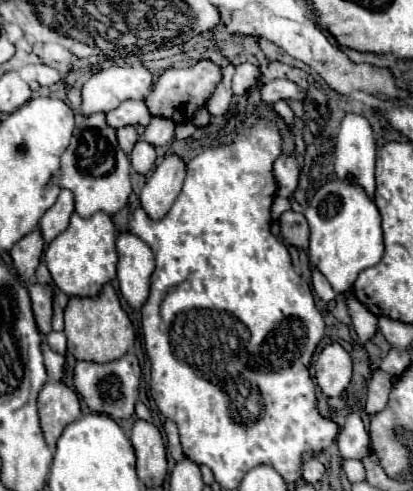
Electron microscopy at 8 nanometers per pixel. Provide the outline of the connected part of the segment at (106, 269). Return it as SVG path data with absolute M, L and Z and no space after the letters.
M77 213L71 215L71 223L67 231L55 237L45 253L43 259L49 267L53 283L69 297L99 297L105 283L115 279L117 267L117 251L115 251L115 227L107 213L95 213L89 219L79 217Z

